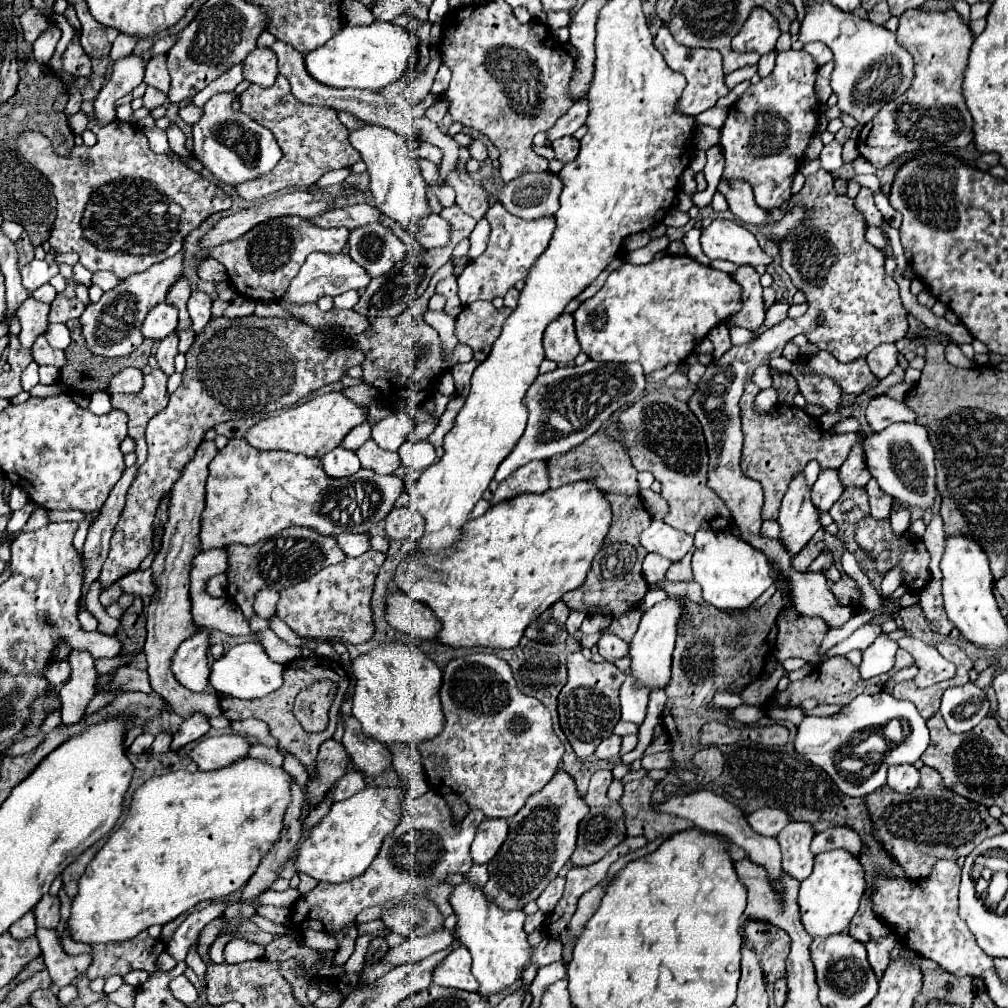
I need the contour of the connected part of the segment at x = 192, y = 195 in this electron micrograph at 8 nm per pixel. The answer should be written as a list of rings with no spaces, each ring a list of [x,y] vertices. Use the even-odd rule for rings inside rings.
[[[113,120],[105,126],[93,122],[93,132],[97,134],[97,144],[91,148],[75,146],[67,158],[57,156],[51,142],[39,132],[23,132],[17,140],[25,160],[47,176],[55,190],[57,220],[49,236],[51,248],[55,252],[77,252],[79,262],[87,270],[109,270],[119,278],[145,272],[149,266],[175,256],[181,250],[185,236],[199,228],[205,218],[233,206],[233,198],[227,192],[205,180],[199,172],[193,172],[183,160],[151,152],[147,136],[137,126],[121,120]]]

